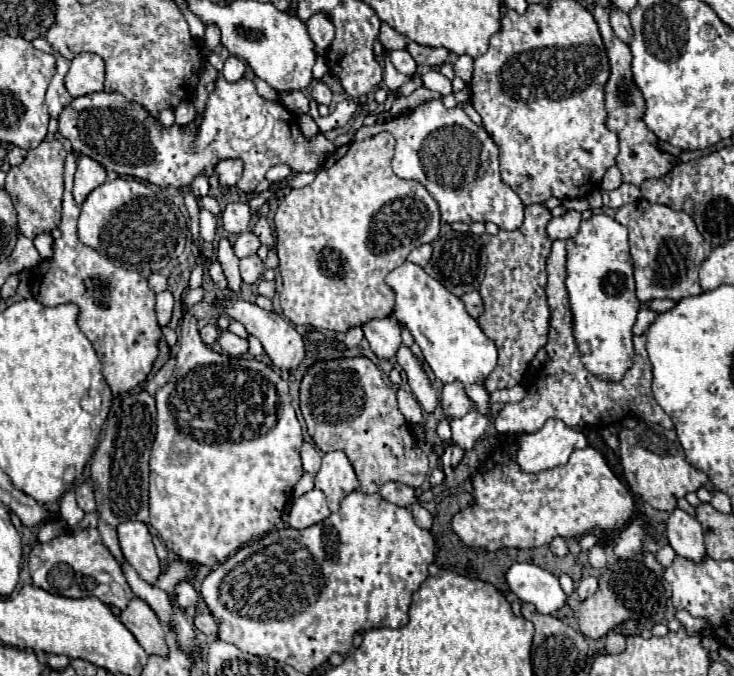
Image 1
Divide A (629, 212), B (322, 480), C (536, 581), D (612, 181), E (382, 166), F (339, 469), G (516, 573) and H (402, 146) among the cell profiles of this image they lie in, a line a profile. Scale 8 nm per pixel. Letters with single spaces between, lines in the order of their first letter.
A
B F
C G
D
E
H

